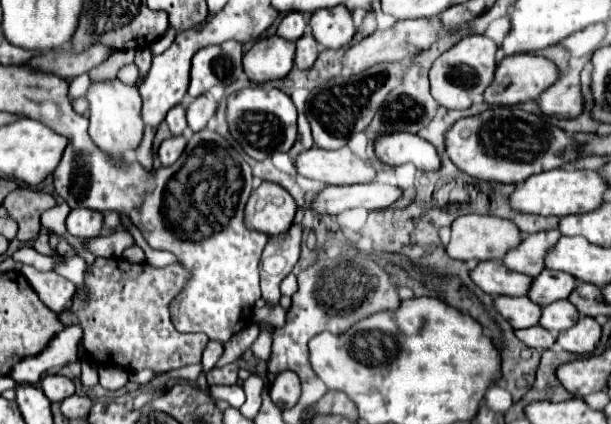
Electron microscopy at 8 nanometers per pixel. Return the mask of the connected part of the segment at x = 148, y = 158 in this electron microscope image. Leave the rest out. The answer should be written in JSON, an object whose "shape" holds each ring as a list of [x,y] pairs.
{"shape":[[[146,126],[144,130],[143,139],[136,150],[137,161],[145,167],[145,169],[153,168],[153,156],[152,156],[152,147],[153,141],[156,134],[150,126]]]}

